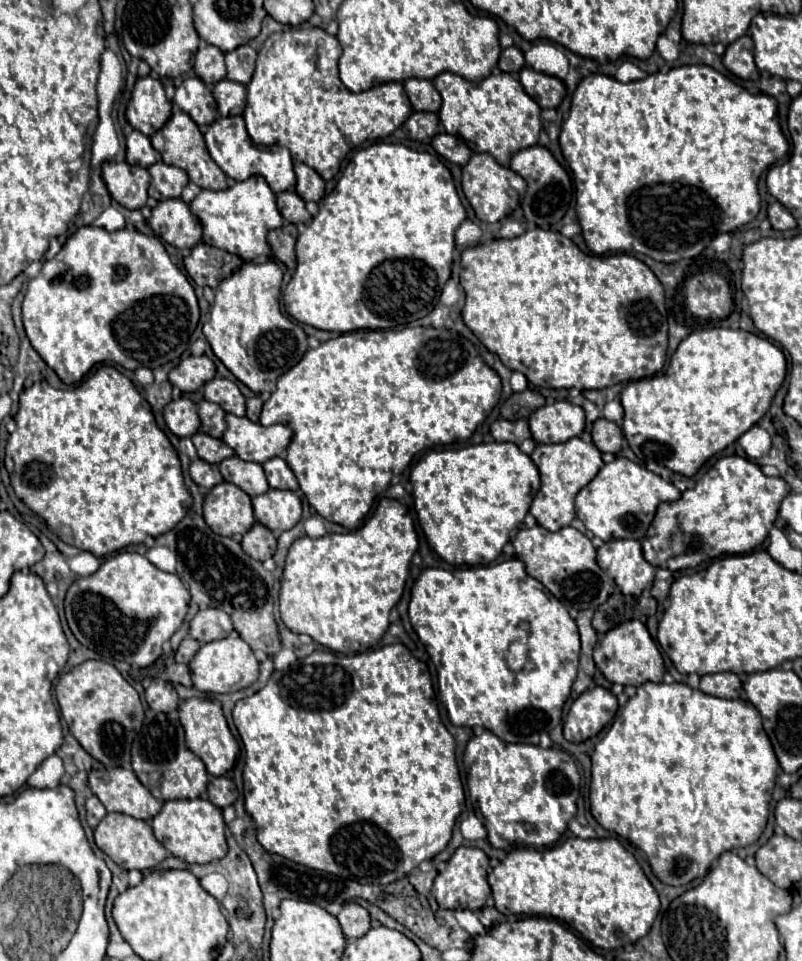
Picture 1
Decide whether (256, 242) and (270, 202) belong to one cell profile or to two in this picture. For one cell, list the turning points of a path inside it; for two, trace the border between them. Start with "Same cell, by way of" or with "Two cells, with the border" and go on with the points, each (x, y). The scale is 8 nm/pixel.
Same cell, by way of (250, 245), (249, 223), (254, 206)

